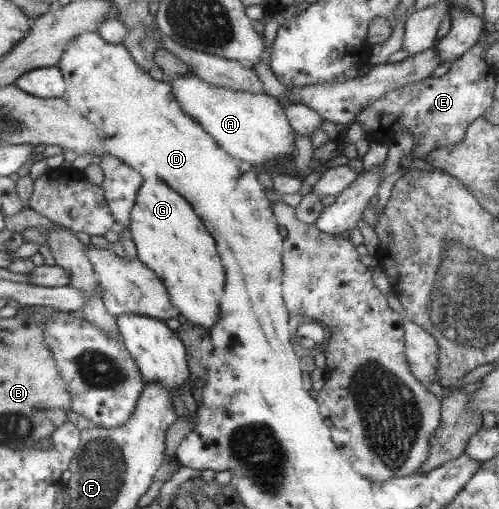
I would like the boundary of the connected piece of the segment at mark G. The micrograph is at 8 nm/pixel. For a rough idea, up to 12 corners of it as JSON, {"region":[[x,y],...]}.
{"region":[[146,179],[137,258],[190,322],[219,322],[227,269],[191,201]]}

